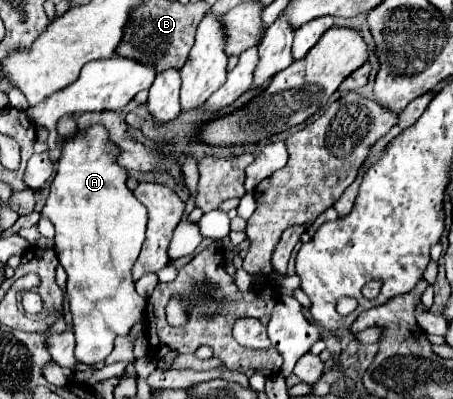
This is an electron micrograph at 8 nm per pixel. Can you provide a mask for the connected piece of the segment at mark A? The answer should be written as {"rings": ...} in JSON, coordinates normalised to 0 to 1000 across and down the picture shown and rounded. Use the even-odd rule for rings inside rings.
{"rings":[[[203,313],[190,333],[172,333],[163,348],[146,353],[137,363],[128,434],[93,519],[93,539],[102,539],[124,569],[119,624],[128,654],[150,684],[146,734],[168,840],[168,900],[177,910],[230,905],[252,870],[252,850],[260,840],[287,840],[291,815],[313,805],[322,789],[322,749],[300,734],[300,709],[291,699],[291,664],[322,584],[322,519],[278,469],[283,429],[256,409],[256,378],[260,368],[238,358],[238,338],[225,313]]]}

